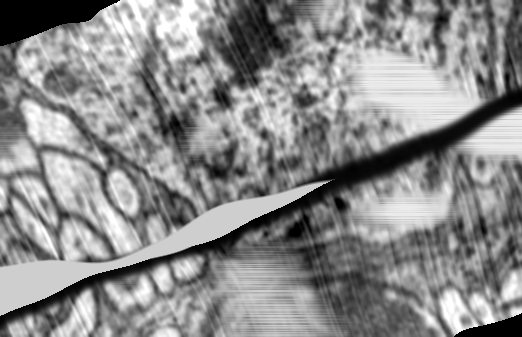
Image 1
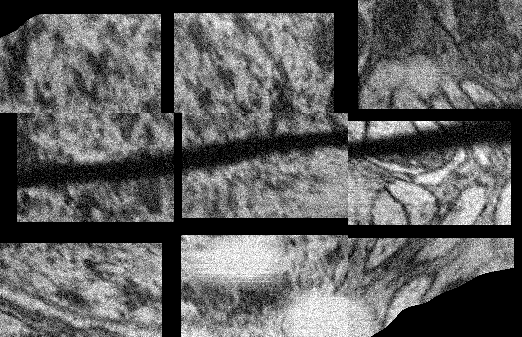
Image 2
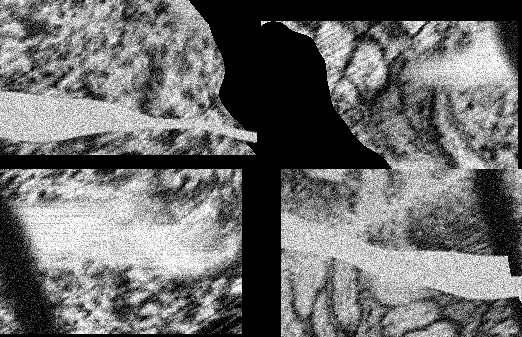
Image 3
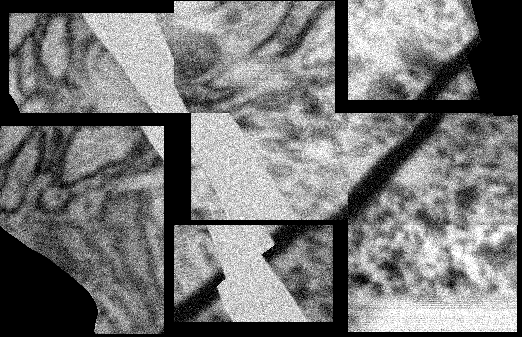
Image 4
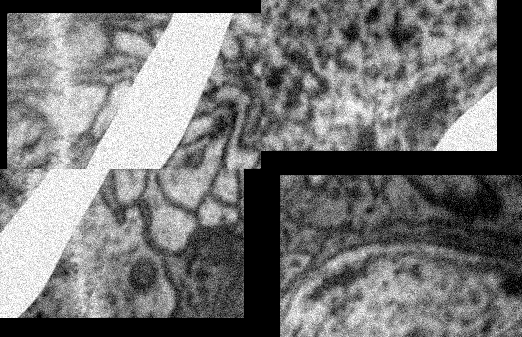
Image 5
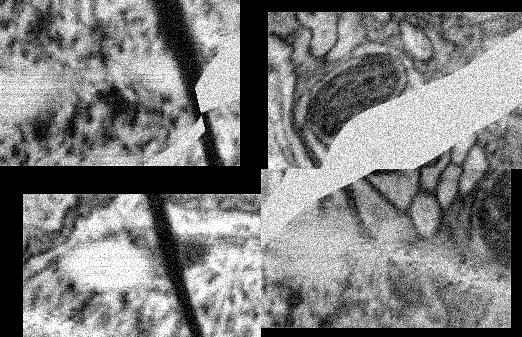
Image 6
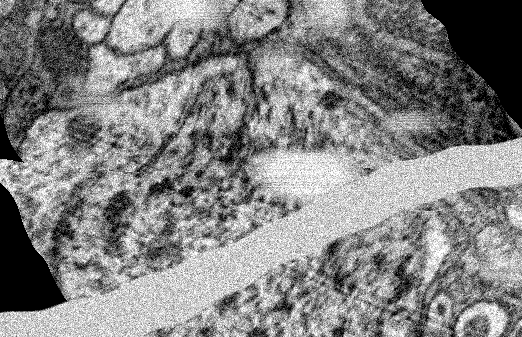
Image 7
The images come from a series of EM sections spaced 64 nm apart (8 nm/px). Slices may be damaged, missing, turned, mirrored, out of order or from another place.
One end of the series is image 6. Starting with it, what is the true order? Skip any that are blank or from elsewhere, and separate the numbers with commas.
6, 2, 3, 4, 7, 5, 1

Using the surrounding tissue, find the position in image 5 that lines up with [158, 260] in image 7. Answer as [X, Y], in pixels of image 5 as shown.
[420, 115]

